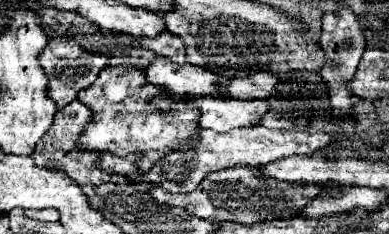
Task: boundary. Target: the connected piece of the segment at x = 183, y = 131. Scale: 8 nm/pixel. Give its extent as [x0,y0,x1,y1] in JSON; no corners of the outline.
[77,65,199,165]

